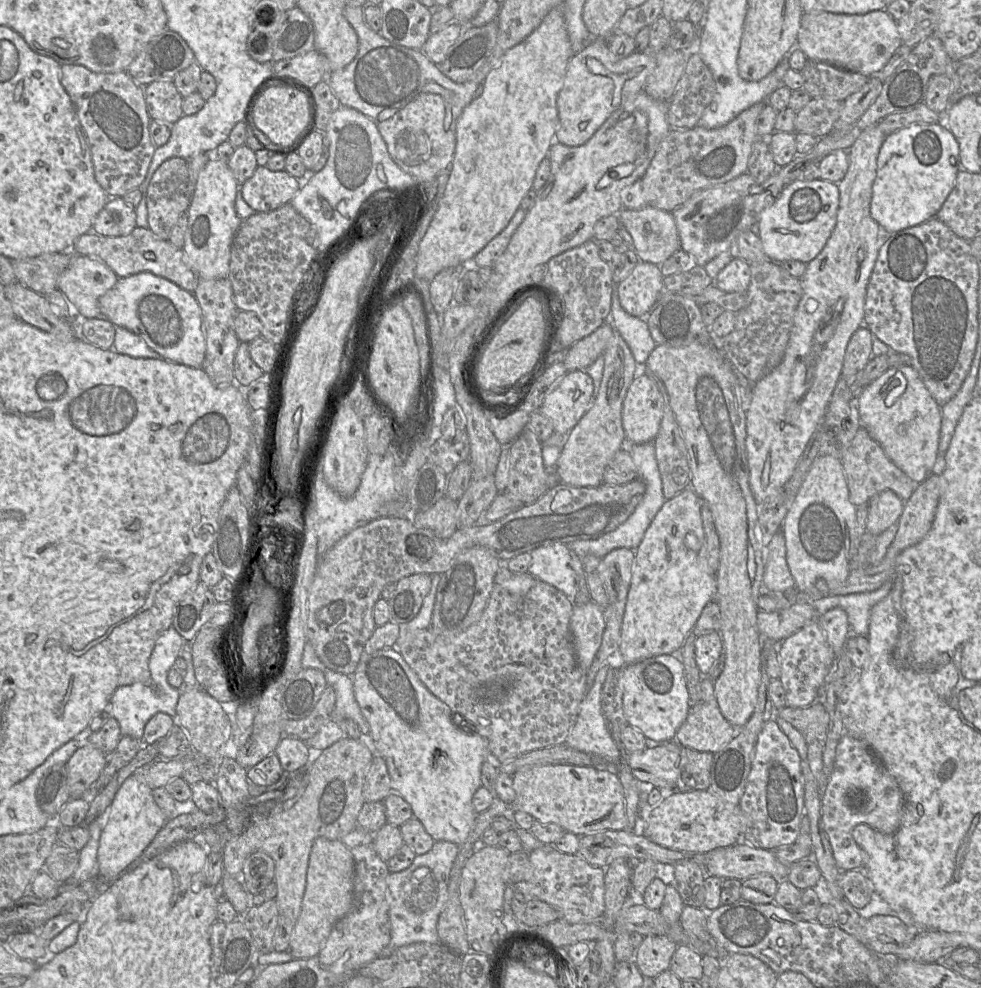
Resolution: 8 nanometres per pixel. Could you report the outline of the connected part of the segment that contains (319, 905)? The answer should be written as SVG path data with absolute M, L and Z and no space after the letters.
M317 838L312 844L306 874L302 909L296 922L289 952L295 959L317 957L334 925L351 908L354 886L354 859L341 840Z

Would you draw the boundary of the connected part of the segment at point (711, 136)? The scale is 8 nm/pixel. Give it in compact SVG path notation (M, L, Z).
M767 101L744 110L723 127L671 129L661 141L644 175L621 193L622 208L653 207L667 212L682 205L694 193L728 182L747 172L752 146L757 140L756 122Z

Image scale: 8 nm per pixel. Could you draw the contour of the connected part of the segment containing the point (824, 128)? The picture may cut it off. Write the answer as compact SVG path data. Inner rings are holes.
M826 98L811 99L796 114L795 133L809 134L821 139L833 131L842 107L843 101Z

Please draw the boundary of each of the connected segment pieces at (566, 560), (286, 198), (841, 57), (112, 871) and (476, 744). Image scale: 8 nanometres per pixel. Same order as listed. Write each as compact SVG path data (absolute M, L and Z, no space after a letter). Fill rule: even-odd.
M553 544L542 546L529 552L531 554L531 563L528 568L528 573L537 580L554 586L561 591L568 599L574 600L576 596L576 581L575 573L570 567L570 559L572 551L565 544Z
M258 166L253 175L240 185L245 202L256 212L274 211L291 202L300 191L298 179L284 171Z
M886 10L870 11L865 14L839 14L830 12L804 12L795 47L800 49L808 60L833 65L839 69L858 72L866 77L876 75L902 45L896 21Z
M132 774L117 791L109 807L109 819L100 835L97 852L97 879L100 883L112 883L136 864L156 834L168 821L165 813L155 803L152 790Z
M384 648L371 654L362 652L357 668L352 675L352 679L356 701L370 728L368 736L364 737L369 742L374 752L385 760L391 778L392 792L398 793L410 804L413 817L422 823L427 833L435 841L449 841L458 846L463 845L469 837L477 814L479 814L473 809L472 798L477 789L481 787L482 765L490 754L487 740L471 730L464 731L455 725L455 716L452 715L450 708L426 688L418 675L411 669L396 648Z

